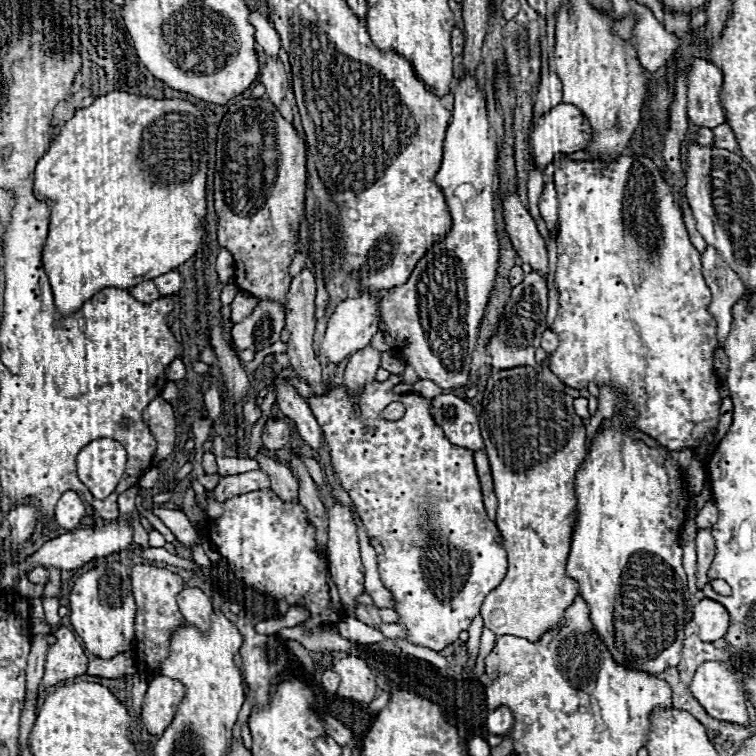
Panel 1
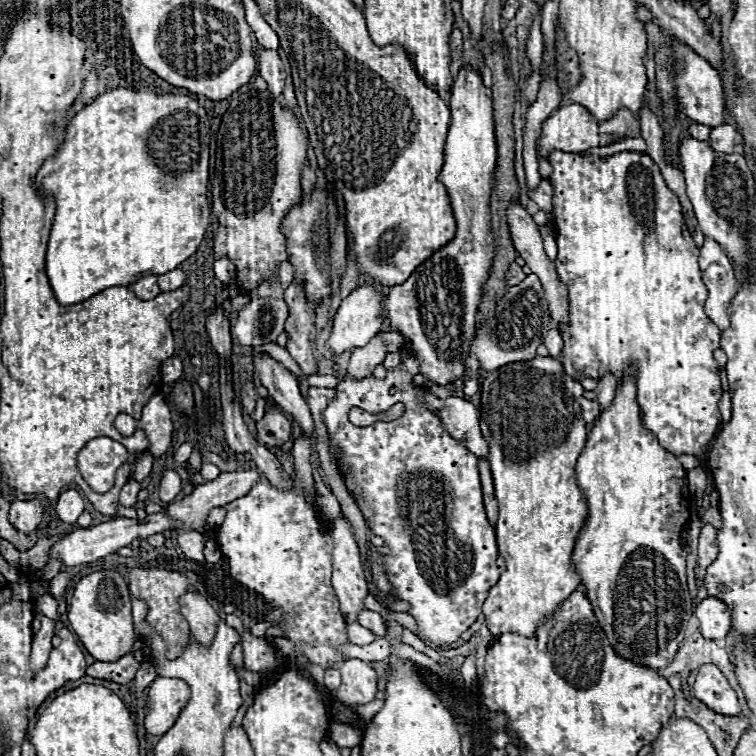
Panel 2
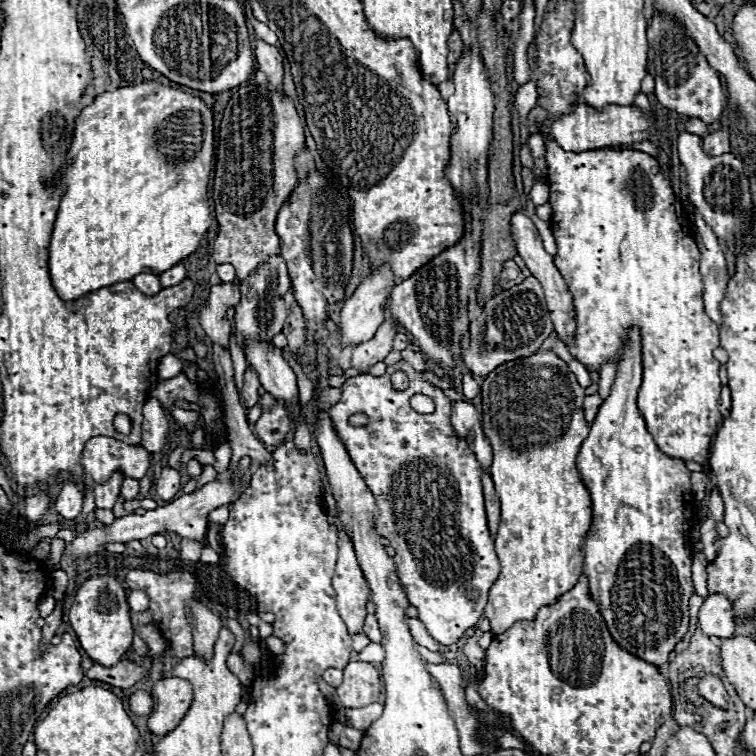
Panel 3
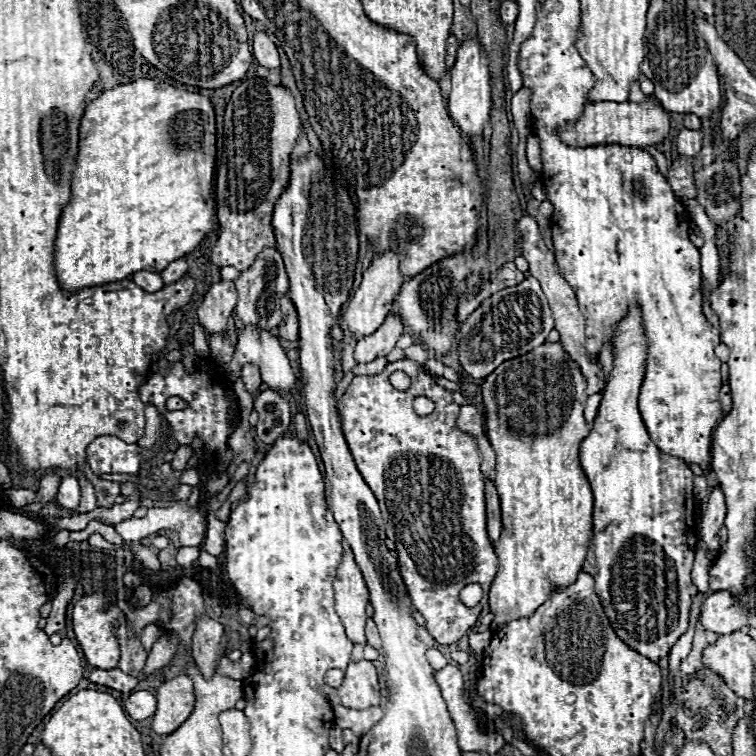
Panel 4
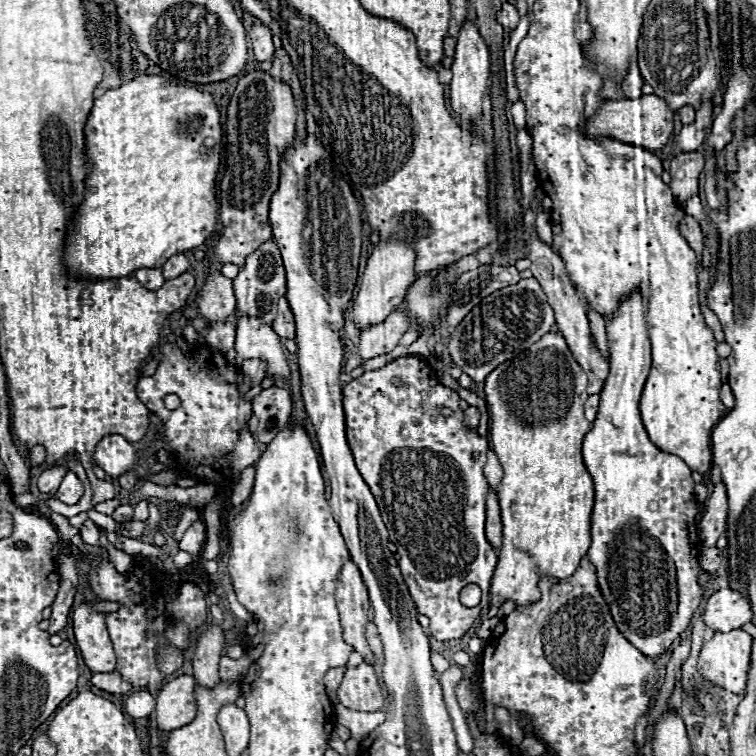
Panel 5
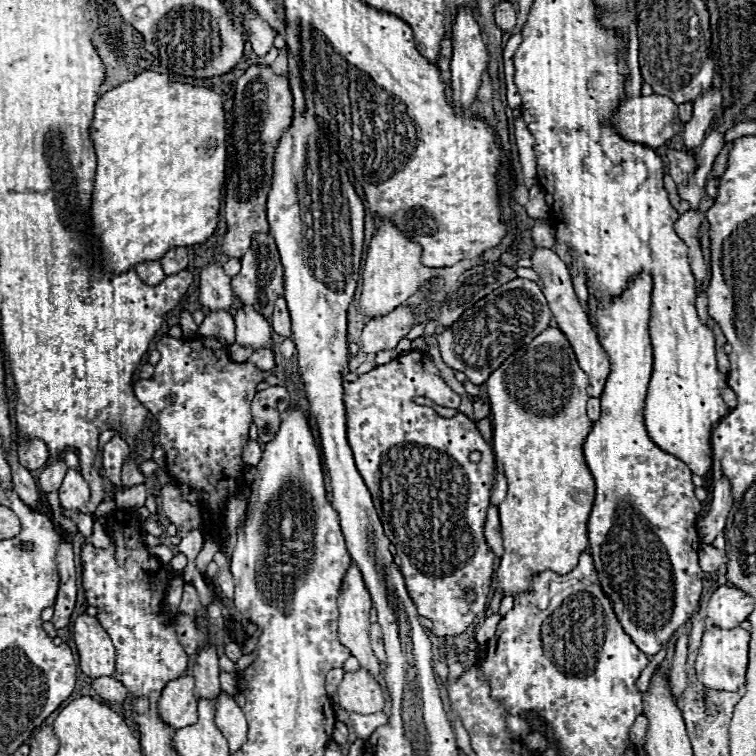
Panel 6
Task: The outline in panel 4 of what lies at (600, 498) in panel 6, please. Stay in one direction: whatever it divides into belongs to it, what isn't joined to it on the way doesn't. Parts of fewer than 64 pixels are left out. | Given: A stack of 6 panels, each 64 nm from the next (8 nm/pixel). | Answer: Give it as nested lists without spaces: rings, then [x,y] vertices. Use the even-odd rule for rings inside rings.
[[[630,308],[628,310],[628,316],[616,326],[616,332],[614,332],[614,370],[610,374],[610,380],[602,392],[602,404],[600,404],[600,410],[596,414],[596,420],[594,420],[594,426],[590,430],[590,434],[582,440],[580,444],[580,466],[590,482],[590,488],[592,488],[592,494],[594,494],[594,528],[592,528],[592,540],[590,540],[590,546],[588,546],[588,556],[586,556],[586,564],[584,570],[588,570],[592,576],[594,576],[594,592],[598,594],[602,606],[604,606],[604,612],[616,632],[616,636],[628,644],[632,650],[636,650],[638,654],[646,656],[648,660],[652,662],[658,662],[660,658],[668,656],[670,648],[674,646],[674,642],[686,632],[688,628],[688,616],[690,616],[690,602],[692,602],[692,596],[698,594],[696,586],[692,584],[690,580],[690,570],[692,570],[692,562],[694,562],[694,546],[698,542],[698,536],[696,536],[696,518],[694,518],[694,492],[692,492],[692,472],[688,468],[688,464],[676,456],[668,456],[664,452],[660,452],[654,442],[650,440],[648,432],[646,432],[646,426],[642,422],[642,416],[638,412],[638,392],[640,392],[640,386],[642,386],[642,380],[644,380],[644,370],[646,370],[646,350],[648,350],[648,342],[646,342],[646,336],[644,336],[644,328],[642,328],[642,320],[640,320],[640,310],[638,308]],[[614,448],[618,450],[630,450],[634,454],[614,454]]]

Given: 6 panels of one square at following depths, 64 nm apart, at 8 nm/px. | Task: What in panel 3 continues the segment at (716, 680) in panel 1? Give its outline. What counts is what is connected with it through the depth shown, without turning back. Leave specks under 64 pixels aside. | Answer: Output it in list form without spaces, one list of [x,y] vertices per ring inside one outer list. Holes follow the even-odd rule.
[[[706,674],[700,678],[698,682],[698,692],[700,696],[704,696],[710,704],[716,704],[722,710],[730,710],[732,708],[732,698],[726,692],[724,684],[720,678],[716,678],[716,674]]]

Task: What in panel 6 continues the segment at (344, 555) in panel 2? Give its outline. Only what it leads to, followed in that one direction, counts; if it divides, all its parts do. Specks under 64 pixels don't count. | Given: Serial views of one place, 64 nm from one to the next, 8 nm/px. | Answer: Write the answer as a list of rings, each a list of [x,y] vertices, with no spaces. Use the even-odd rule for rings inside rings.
[[[350,564],[348,566],[348,572],[344,574],[344,580],[342,580],[342,586],[340,586],[340,594],[338,594],[338,610],[340,610],[340,620],[338,620],[338,636],[340,636],[340,642],[350,648],[350,652],[360,660],[360,666],[368,668],[372,672],[374,678],[378,678],[378,670],[380,670],[380,664],[376,660],[376,656],[372,654],[372,648],[370,648],[370,638],[368,638],[368,628],[370,628],[370,608],[372,608],[372,600],[368,596],[368,590],[362,582],[362,576],[360,576],[360,570]]]

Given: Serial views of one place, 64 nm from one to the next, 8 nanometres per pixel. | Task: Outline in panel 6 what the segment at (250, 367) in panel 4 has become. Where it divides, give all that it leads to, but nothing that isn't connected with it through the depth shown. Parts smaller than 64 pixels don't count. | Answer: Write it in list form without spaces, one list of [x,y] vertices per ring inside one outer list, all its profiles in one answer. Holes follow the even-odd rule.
[[[258,350],[258,352],[254,352],[250,358],[248,358],[248,362],[250,364],[254,364],[256,368],[260,368],[260,370],[274,370],[274,356],[272,356],[272,352],[270,350]]]

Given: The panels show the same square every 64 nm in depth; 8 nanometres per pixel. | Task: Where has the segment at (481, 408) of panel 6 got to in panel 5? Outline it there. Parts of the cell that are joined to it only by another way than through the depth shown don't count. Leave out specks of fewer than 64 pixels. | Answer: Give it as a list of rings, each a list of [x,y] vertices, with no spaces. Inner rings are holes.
[[[470,406],[464,410],[464,424],[468,428],[478,428],[478,420],[481,418],[481,413],[476,406]]]

